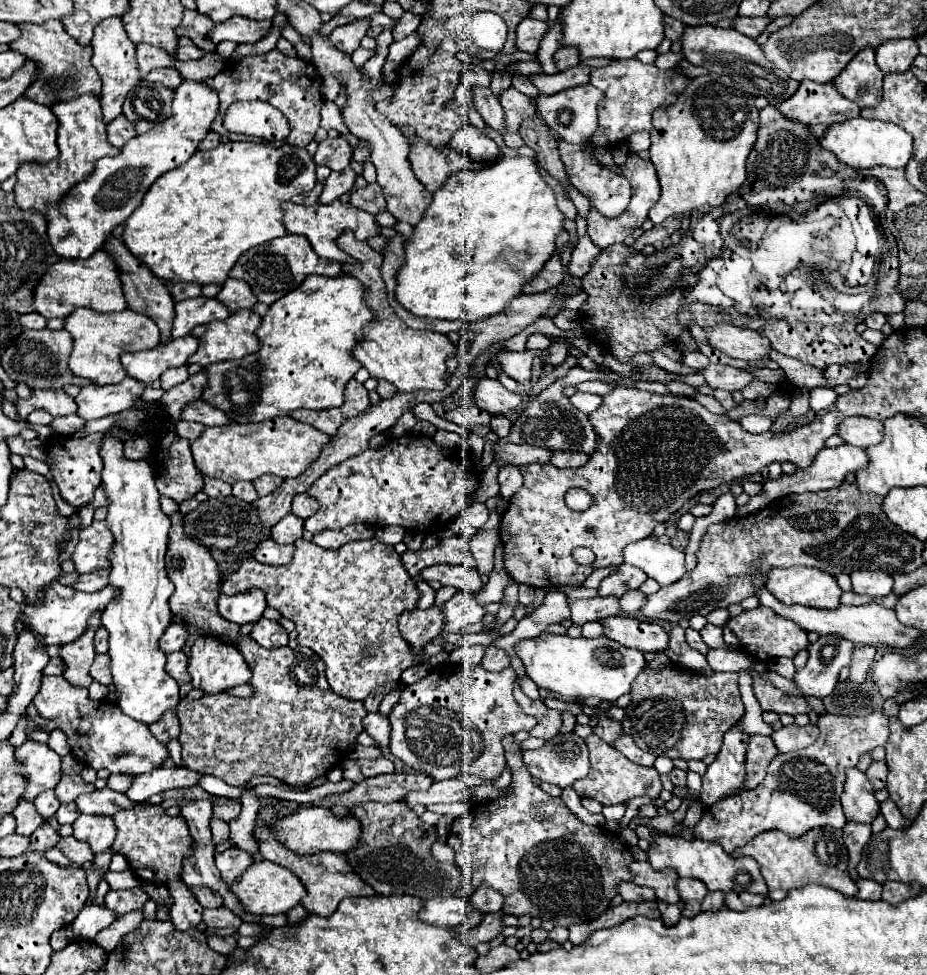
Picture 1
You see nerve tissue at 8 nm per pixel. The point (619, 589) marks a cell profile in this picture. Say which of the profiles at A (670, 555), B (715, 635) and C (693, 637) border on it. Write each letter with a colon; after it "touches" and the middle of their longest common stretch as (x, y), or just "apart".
A: touches (636, 567)
B: apart
C: apart

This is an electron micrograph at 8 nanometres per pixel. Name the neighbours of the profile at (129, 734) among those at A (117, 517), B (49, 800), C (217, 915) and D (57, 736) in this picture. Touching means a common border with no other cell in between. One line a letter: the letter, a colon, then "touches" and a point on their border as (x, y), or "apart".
A: touches (131, 716)
B: apart
C: apart
D: touches (65, 738)

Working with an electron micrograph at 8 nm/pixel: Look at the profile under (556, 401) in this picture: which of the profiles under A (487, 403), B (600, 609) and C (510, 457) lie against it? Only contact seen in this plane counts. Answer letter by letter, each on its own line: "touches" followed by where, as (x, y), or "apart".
A: touches (520, 408)
B: apart
C: touches (529, 444)

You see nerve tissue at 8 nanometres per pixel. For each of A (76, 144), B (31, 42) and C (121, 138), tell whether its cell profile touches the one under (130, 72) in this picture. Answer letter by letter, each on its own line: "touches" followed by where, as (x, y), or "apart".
A: touches (101, 111)
B: touches (96, 69)
C: touches (114, 118)

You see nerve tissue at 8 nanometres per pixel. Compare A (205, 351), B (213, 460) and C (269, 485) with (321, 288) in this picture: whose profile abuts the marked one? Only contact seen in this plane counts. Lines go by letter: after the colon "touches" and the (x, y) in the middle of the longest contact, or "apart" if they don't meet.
A: touches (242, 356)
B: touches (261, 421)
C: apart

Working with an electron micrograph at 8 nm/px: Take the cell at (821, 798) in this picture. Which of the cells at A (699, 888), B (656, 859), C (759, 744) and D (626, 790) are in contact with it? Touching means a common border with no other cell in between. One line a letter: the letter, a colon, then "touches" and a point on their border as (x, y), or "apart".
A: apart
B: touches (715, 842)
C: touches (765, 775)
D: apart

